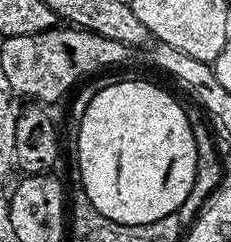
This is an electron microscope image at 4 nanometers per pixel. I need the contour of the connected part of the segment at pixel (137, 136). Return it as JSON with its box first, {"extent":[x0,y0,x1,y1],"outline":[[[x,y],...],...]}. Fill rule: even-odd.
{"extent":[78,82,198,224],"outline":[[[114,82],[111,86],[95,89],[92,96],[92,104],[88,104],[81,111],[82,123],[78,126],[78,174],[82,177],[80,189],[88,196],[88,200],[108,220],[116,220],[120,224],[152,224],[152,220],[160,220],[169,214],[176,214],[178,209],[188,200],[192,192],[194,177],[198,171],[198,153],[196,152],[196,140],[192,136],[190,127],[191,115],[186,115],[186,110],[166,90],[153,86],[150,82]]]}

